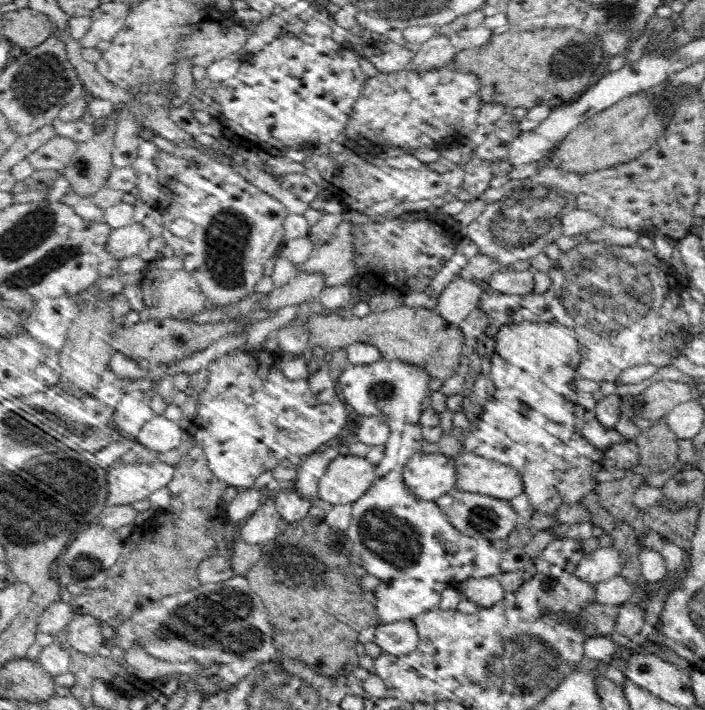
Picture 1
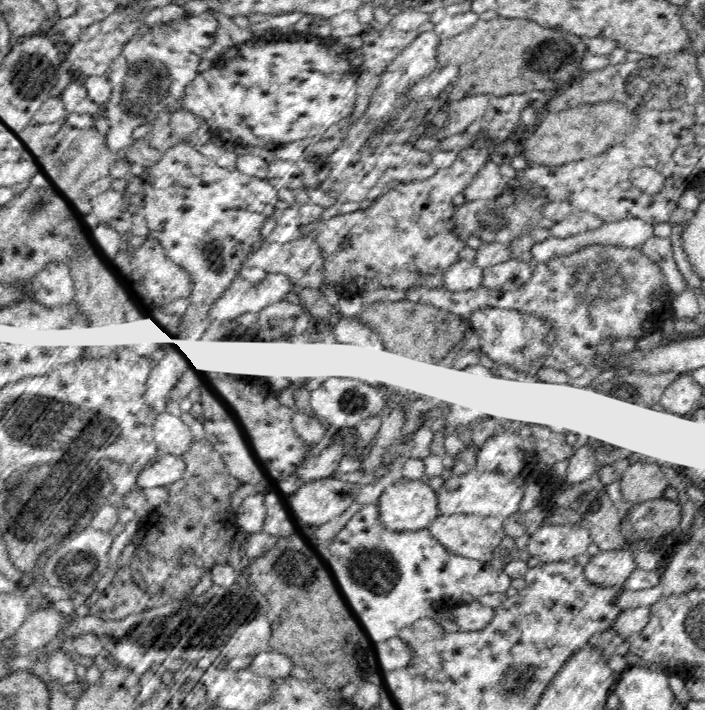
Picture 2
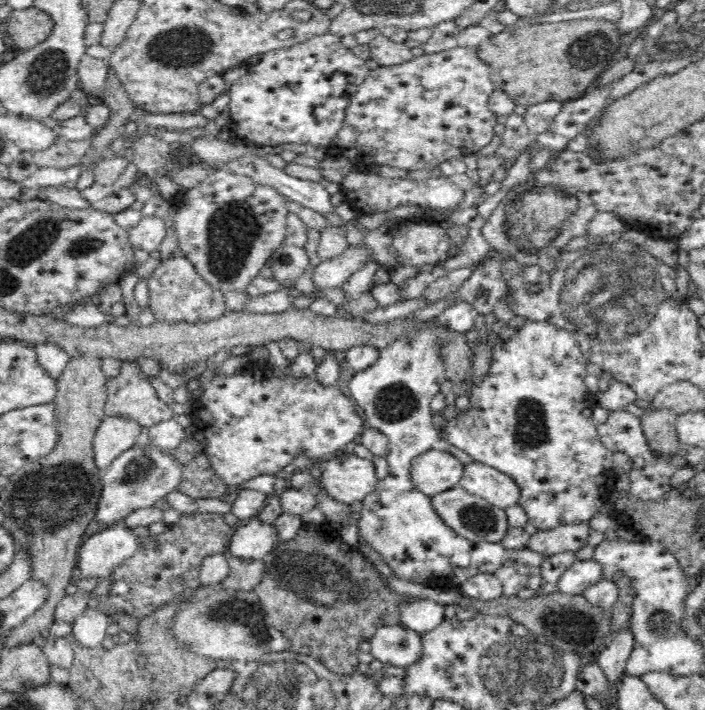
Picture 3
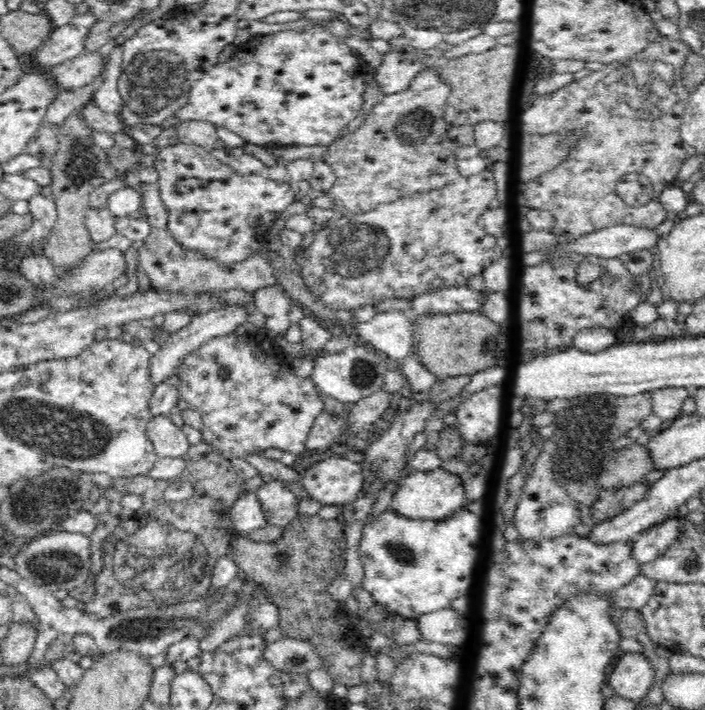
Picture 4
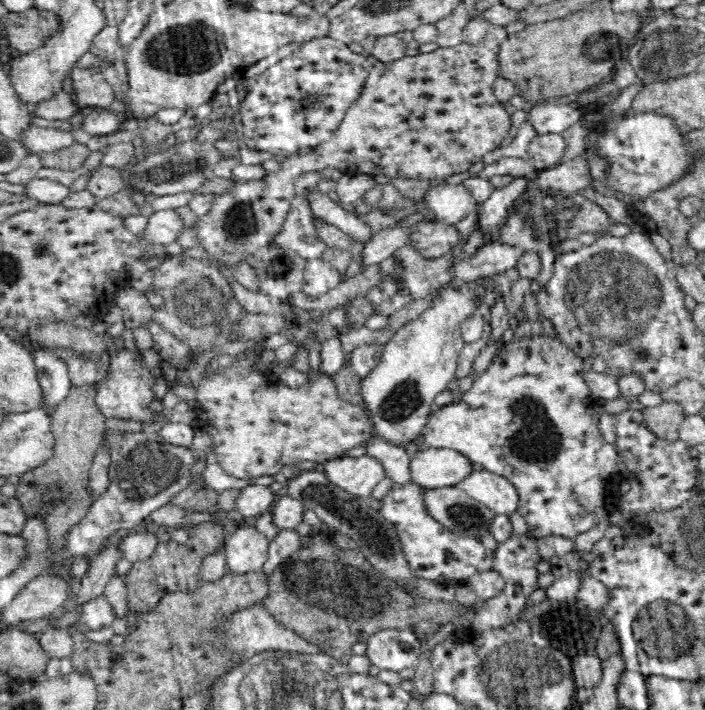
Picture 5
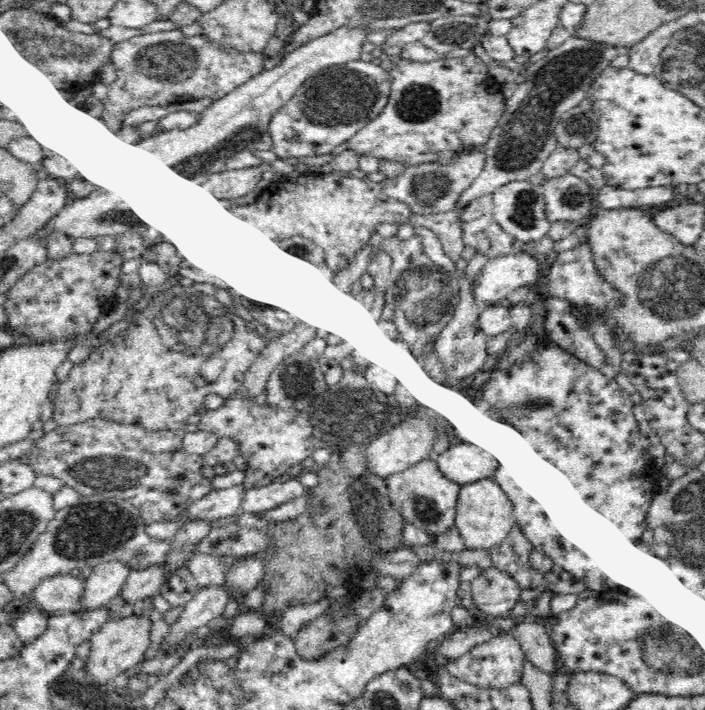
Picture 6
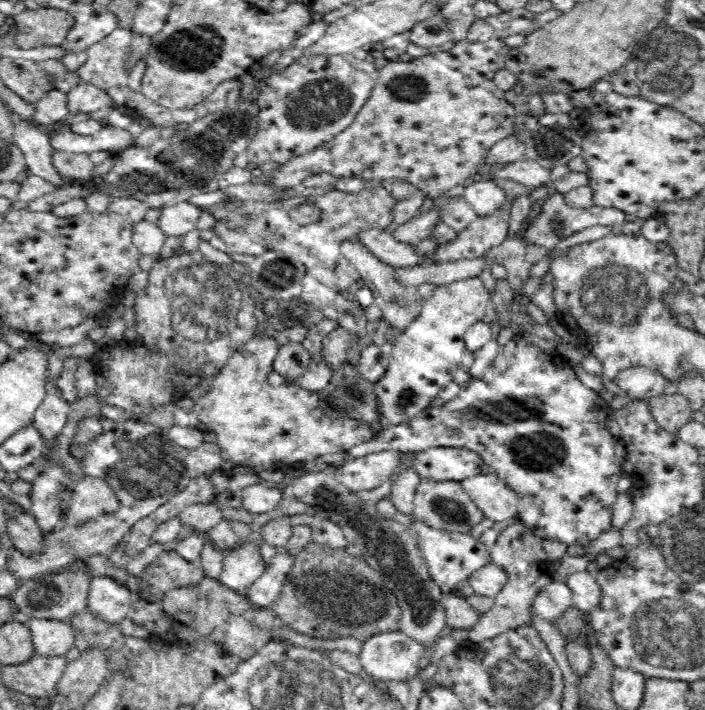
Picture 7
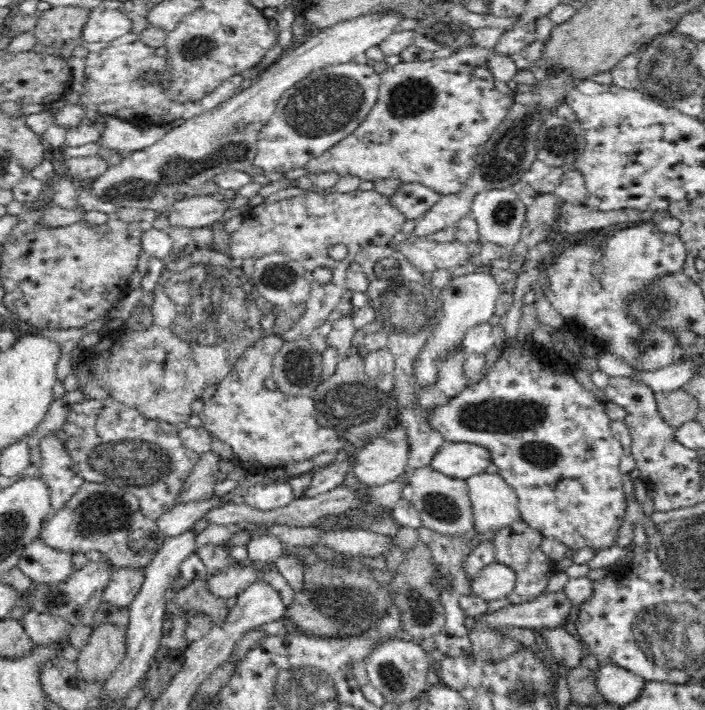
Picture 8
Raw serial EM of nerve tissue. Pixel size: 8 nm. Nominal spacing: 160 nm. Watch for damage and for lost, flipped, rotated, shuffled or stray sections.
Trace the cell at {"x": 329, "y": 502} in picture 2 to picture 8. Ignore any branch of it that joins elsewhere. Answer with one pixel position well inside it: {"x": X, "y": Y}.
{"x": 383, "y": 459}

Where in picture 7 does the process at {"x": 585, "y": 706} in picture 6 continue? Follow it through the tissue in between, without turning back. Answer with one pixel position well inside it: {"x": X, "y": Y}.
{"x": 629, "y": 686}

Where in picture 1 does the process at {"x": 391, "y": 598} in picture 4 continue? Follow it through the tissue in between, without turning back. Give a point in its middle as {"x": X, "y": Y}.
{"x": 409, "y": 545}

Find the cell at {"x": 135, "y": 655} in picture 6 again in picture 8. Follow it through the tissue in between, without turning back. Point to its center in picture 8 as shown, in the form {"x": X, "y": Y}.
{"x": 98, "y": 660}

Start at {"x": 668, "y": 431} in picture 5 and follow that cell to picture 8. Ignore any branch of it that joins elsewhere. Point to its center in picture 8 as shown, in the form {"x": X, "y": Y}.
{"x": 679, "y": 407}

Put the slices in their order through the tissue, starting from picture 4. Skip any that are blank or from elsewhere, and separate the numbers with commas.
4, 2, 1, 3, 5, 7, 8, 6

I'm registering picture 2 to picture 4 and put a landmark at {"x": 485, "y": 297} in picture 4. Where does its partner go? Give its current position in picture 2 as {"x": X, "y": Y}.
{"x": 456, "y": 290}

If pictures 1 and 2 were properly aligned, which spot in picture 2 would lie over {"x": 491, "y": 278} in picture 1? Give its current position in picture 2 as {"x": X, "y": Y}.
{"x": 485, "y": 273}

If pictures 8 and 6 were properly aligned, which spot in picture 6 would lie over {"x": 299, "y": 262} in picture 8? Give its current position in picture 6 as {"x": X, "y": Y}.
{"x": 317, "y": 240}

